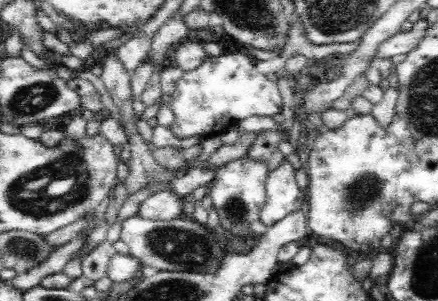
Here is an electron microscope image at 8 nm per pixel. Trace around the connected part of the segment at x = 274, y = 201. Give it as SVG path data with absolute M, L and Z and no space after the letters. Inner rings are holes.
M283 161L278 168L268 172L265 202L258 210L259 220L265 226L271 226L291 211L300 209L305 199L305 191L299 189L295 181L295 168Z

